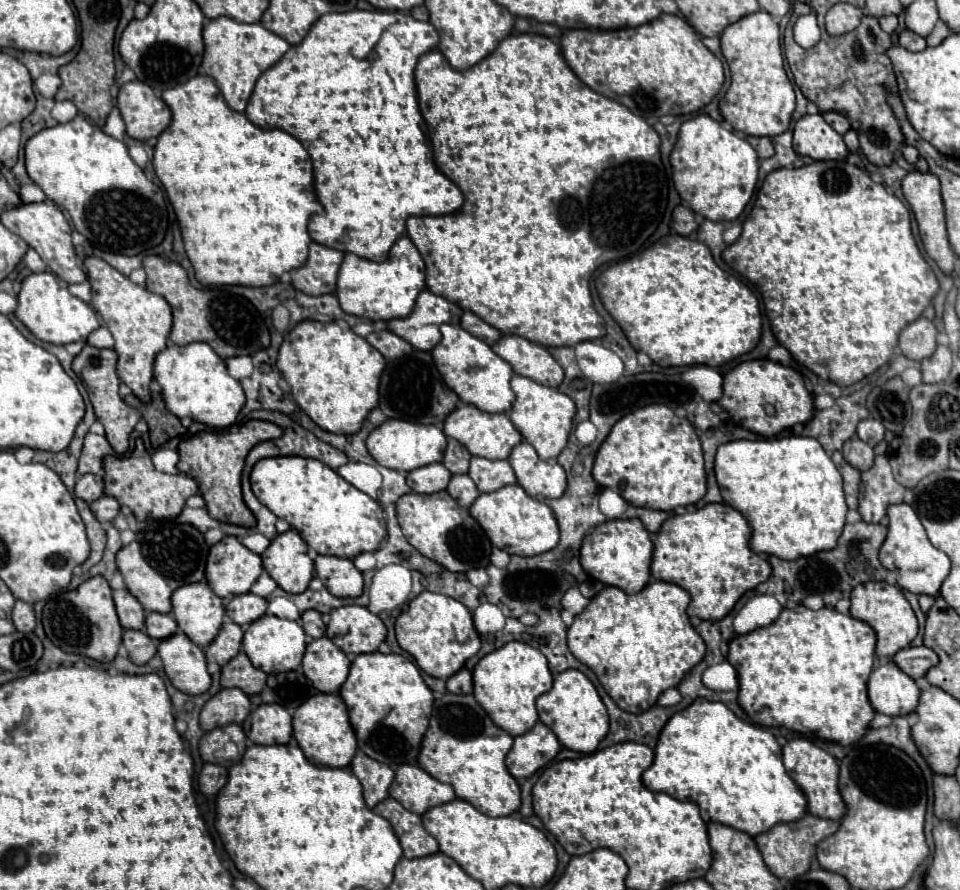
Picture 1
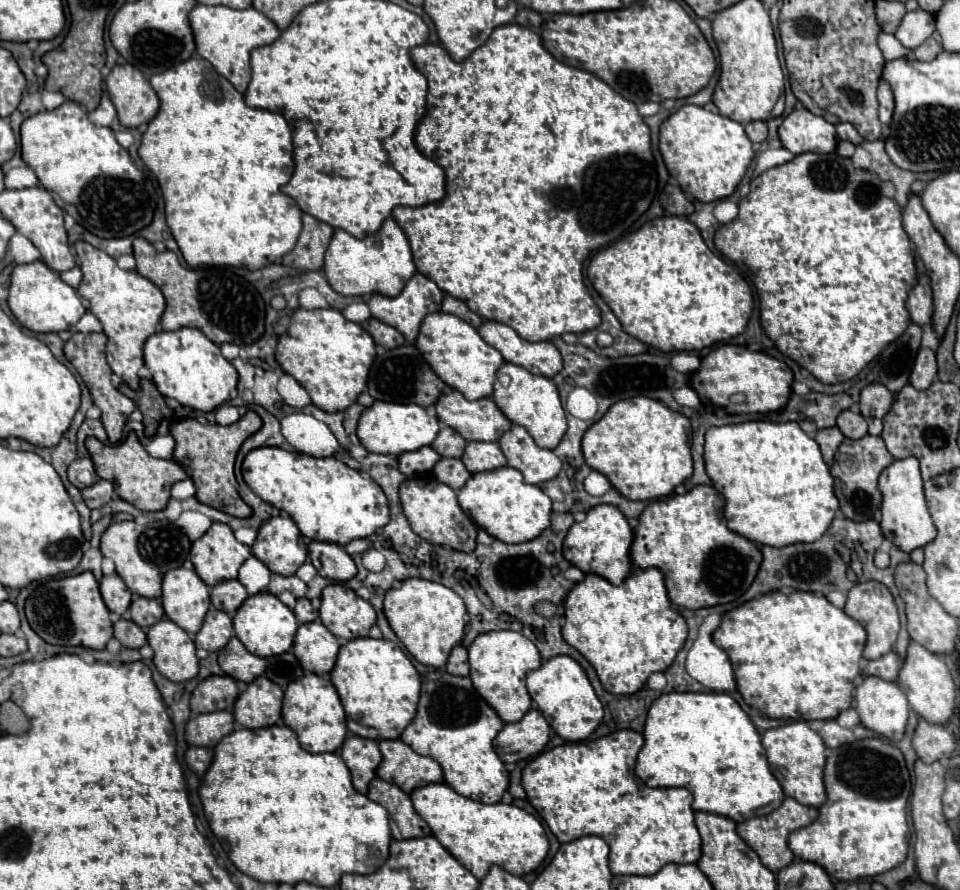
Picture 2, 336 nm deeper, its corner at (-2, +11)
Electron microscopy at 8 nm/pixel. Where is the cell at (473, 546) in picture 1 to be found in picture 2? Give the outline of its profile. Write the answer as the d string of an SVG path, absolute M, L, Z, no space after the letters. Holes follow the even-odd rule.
M419 474L407 478L401 488L401 506L403 512L417 536L431 544L439 546L449 546L459 552L473 552L477 546L477 526L475 522L461 510L457 502L457 494L447 486L441 484L433 474Z

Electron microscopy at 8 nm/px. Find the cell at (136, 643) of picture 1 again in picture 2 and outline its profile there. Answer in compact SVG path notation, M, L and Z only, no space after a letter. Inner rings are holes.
M117 620L113 624L113 630L115 630L115 638L125 646L125 648L141 648L147 644L147 634L131 620Z

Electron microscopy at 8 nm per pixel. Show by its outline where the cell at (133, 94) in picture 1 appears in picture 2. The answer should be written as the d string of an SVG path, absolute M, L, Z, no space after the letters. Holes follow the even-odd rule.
M131 64L115 66L105 80L111 102L117 108L119 122L125 128L137 128L155 118L159 98L149 80Z

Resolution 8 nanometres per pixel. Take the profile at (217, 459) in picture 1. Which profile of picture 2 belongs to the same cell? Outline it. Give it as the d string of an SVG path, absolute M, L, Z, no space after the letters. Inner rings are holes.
M249 410L239 422L235 422L231 426L201 424L195 418L183 418L183 420L175 420L171 424L171 434L177 442L173 460L179 462L181 466L189 468L189 476L197 488L195 498L201 504L213 506L213 508L227 512L231 516L237 516L237 518L249 518L253 514L253 510L237 494L237 480L233 474L233 464L235 464L235 456L237 456L239 446L251 434L255 434L261 426L263 426L263 420L253 410Z

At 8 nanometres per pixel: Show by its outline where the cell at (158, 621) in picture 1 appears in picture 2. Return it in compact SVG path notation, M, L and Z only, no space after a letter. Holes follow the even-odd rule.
M135 598L131 602L129 612L131 612L133 622L145 630L157 624L159 620L163 620L165 616L165 610L157 598Z

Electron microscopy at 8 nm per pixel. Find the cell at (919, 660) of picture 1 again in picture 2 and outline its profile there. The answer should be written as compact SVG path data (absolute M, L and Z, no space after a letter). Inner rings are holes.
M889 652L885 656L881 656L879 660L871 660L865 664L863 672L871 674L871 676L879 676L883 680L897 680L899 672L903 666L903 658L897 652Z

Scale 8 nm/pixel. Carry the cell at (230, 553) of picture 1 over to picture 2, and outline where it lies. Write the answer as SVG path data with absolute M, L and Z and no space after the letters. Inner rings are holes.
M213 522L211 530L191 546L191 562L199 578L211 588L223 580L237 578L241 564L251 556L251 548L237 542L227 524Z

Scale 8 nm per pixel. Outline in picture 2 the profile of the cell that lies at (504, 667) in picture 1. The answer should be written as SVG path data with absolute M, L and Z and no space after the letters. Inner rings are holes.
M513 630L481 634L469 646L469 666L475 690L499 714L499 718L503 718L503 722L519 722L527 714L531 708L531 696L525 678L529 670L541 666L541 654L529 638Z

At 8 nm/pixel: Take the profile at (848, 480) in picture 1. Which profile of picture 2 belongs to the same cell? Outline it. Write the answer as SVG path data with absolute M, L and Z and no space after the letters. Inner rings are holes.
M837 426L819 430L817 436L815 436L815 440L817 440L817 444L821 446L823 460L825 460L829 466L833 466L833 456L835 456L835 452L839 450L839 446L841 446L841 442L843 442L841 430L839 430Z

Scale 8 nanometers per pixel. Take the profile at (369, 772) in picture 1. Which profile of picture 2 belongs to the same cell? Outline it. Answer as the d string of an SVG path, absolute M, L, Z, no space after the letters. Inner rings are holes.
M349 736L343 742L341 758L351 772L355 790L361 792L361 794L367 794L367 786L377 776L375 774L377 766L383 760L377 742L361 738L361 736Z

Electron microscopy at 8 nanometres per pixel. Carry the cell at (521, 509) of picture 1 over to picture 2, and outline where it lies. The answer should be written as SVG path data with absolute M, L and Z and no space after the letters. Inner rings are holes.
M511 466L473 474L459 490L457 498L463 512L473 518L479 528L507 544L519 544L537 538L545 528L551 526L551 498L539 486L527 484L521 472Z

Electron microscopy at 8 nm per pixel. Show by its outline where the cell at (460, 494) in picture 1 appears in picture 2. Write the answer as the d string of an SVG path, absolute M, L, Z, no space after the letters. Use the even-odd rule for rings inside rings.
M441 458L435 468L433 468L433 474L439 482L451 486L453 490L461 490L465 486L465 482L469 480L469 470L463 466L461 460L457 458Z

